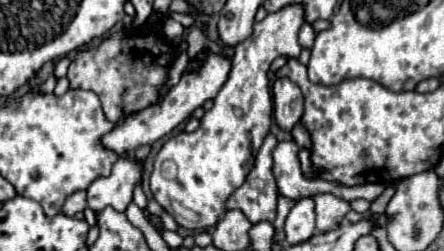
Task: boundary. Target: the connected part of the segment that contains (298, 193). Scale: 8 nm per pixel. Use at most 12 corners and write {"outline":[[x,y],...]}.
{"outline":[[280,141],[274,149],[278,191],[294,201],[336,191],[334,181],[308,181],[300,171],[300,147]]}

